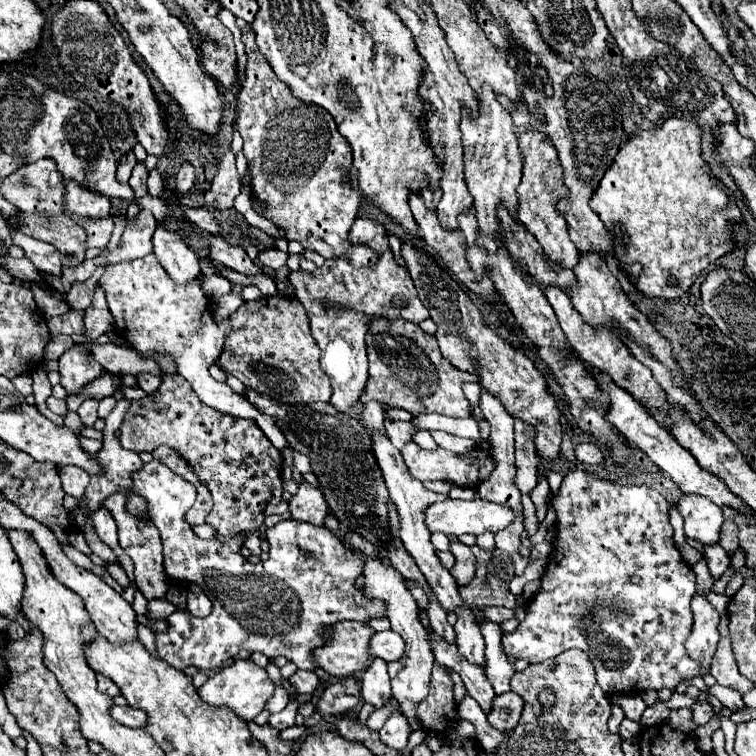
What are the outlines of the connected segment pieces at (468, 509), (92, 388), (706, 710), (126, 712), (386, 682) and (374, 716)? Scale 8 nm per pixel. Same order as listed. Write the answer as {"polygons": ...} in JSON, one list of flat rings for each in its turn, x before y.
{"polygons":[[[444,500,426,510,426,526,432,532,452,536,484,534,504,530,514,522,514,512,508,506,488,500]],[[102,372,94,382,90,382,90,386,86,386,86,390,82,390,82,394,78,394,78,398,66,398,68,410,76,410,86,398,106,398,112,396,118,388,122,386,122,374,116,372]],[[696,702,690,710,692,710,692,722,696,726,704,726,712,718,712,706,708,702]],[[112,706,110,716,116,722,126,724,130,728,144,728,146,726,146,712,144,710,134,710,130,706]],[[376,658,362,676,362,698,374,708,384,708,392,700,390,678,386,674,386,662]],[[374,710,370,716,368,716,368,726,372,728,372,730,380,730,382,728,382,724,384,724,384,720,386,720,386,714,390,714,390,710]]]}

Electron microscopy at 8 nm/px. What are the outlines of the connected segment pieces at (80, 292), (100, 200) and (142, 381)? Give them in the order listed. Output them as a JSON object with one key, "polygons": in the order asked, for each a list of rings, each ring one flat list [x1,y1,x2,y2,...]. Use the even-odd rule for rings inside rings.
{"polygons":[[[92,276,90,280,84,282,74,282,70,292,68,292,68,302,74,310,86,310,92,302,94,296,94,288,96,288,96,278]],[[66,182,64,192,64,214,76,214,80,218,106,218,110,210,110,202,102,194,94,194,86,190,86,186,74,186,74,182]],[[140,374,140,376,138,376,138,386,140,386,146,394,156,392,158,386,160,386,160,382,162,382,162,376,158,376,158,374]]]}

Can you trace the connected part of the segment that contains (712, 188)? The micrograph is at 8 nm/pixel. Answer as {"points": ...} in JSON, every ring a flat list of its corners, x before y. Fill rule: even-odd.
{"points":[[666,118,658,128,638,130,620,146,614,162,604,172,598,188,590,198,590,208,594,208,606,226,620,224,624,234,622,262,640,262,642,274,634,278,634,286,644,296,658,298,680,298,690,292,694,280,708,268,714,266,724,254,736,250,734,234,742,222,742,214,734,202,734,196,728,194,724,184,712,176,710,166,700,156,700,136,702,130,698,124]]}

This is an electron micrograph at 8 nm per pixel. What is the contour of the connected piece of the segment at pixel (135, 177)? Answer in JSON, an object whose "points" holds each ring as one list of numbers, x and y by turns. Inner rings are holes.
{"points":[[136,164,128,180,130,188,134,190,134,204,138,204,138,200,146,194,146,178,148,178,148,170,144,168,144,164]]}

